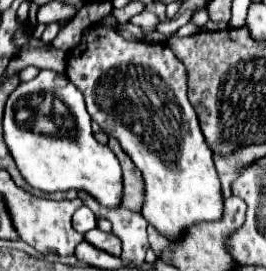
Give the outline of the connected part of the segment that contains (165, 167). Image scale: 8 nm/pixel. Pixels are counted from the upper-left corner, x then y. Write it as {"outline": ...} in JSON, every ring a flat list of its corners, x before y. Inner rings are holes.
{"outline":[[91,25,67,59,69,79,85,95,95,123,119,139,145,179,143,217,175,243,197,223,213,223,223,215,223,193,213,155,199,129,193,105,187,99,183,63,165,43,125,41,117,29]]}

